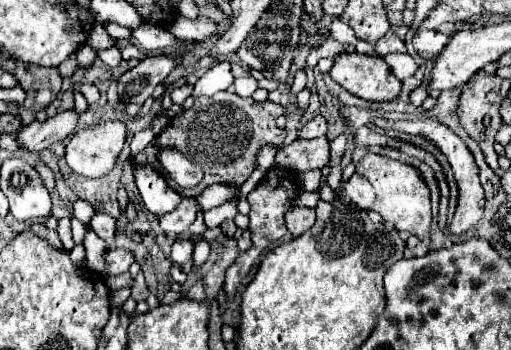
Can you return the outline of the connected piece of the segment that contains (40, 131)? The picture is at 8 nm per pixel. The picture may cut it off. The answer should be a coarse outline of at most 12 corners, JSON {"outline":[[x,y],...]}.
{"outline":[[63,110],[17,134],[21,148],[41,152],[77,128],[79,112]]}

